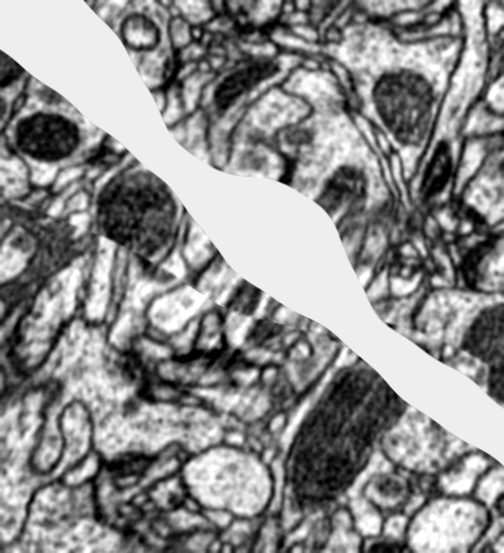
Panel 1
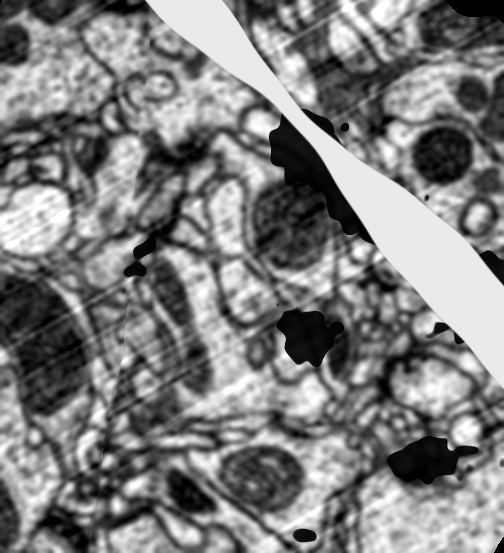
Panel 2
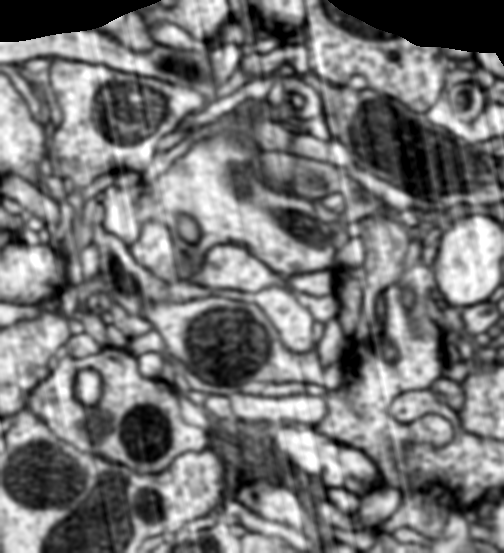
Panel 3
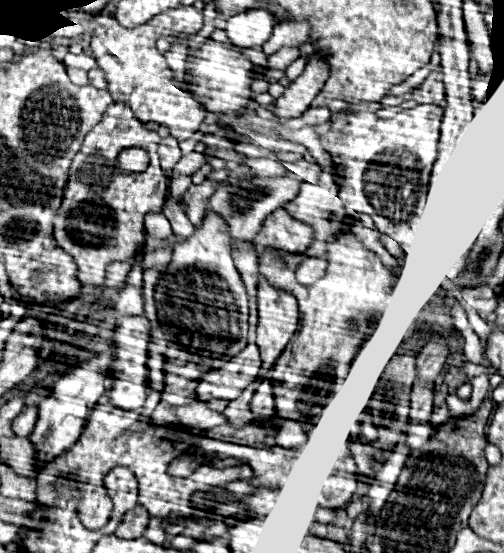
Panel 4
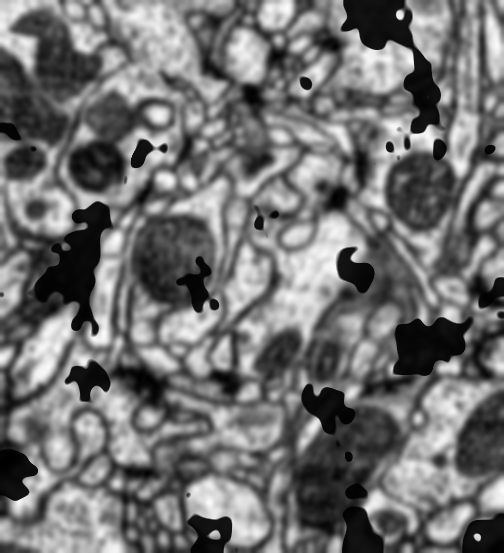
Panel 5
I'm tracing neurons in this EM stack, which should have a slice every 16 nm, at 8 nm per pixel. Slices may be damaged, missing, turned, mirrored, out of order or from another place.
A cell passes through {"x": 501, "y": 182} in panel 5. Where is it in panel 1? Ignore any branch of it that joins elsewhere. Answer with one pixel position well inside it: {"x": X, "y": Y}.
{"x": 503, "y": 95}

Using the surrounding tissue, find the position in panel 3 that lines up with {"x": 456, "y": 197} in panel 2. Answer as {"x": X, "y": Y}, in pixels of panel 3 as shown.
{"x": 116, "y": 397}

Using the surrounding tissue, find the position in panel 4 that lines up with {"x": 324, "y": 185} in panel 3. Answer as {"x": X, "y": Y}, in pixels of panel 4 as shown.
{"x": 384, "y": 421}

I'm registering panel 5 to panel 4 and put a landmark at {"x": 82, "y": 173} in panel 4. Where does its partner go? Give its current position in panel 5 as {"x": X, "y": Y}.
{"x": 95, "y": 116}

